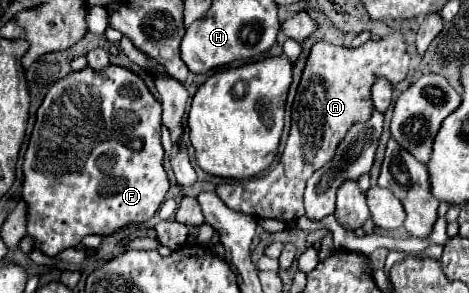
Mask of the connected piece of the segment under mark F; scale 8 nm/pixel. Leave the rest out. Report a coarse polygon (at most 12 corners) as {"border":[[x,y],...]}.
{"border":[[84,67],[38,107],[28,233],[54,257],[168,193],[162,105]]}

